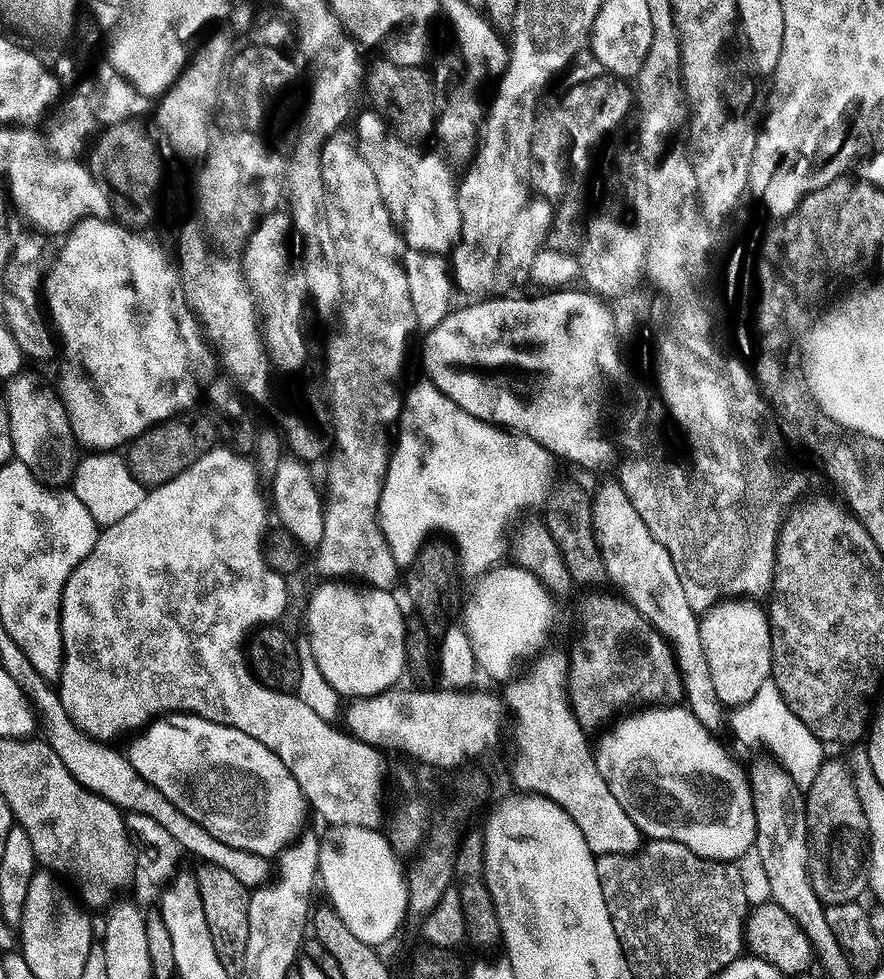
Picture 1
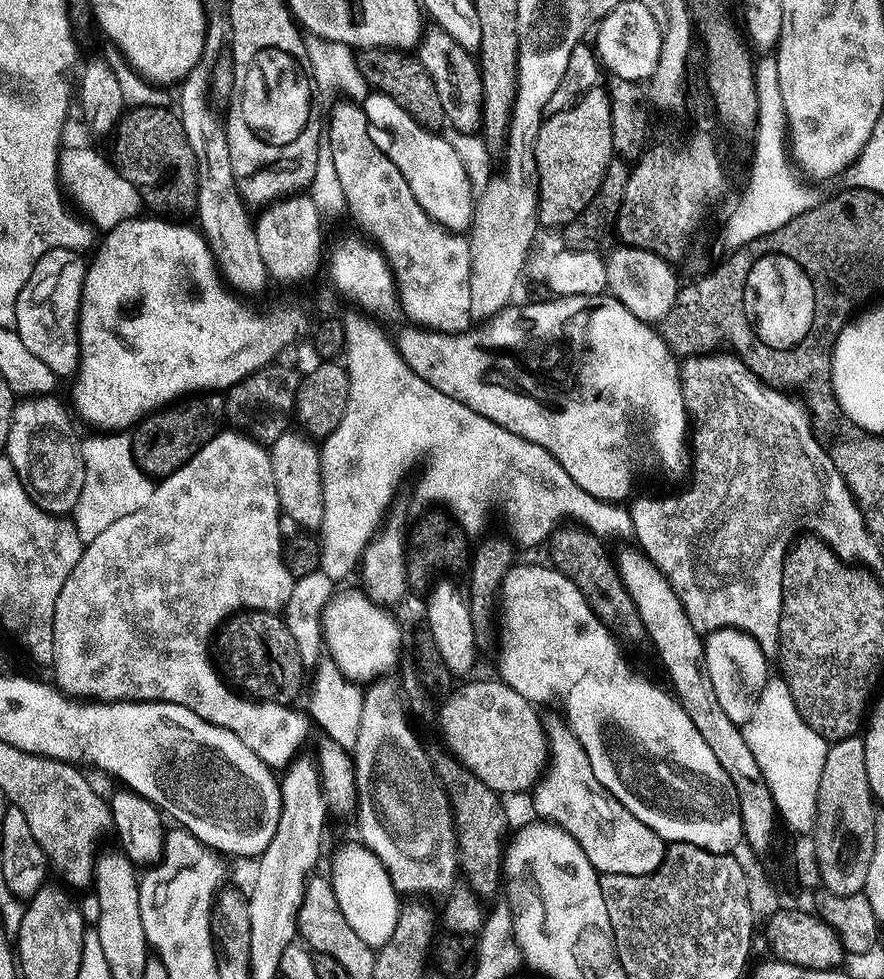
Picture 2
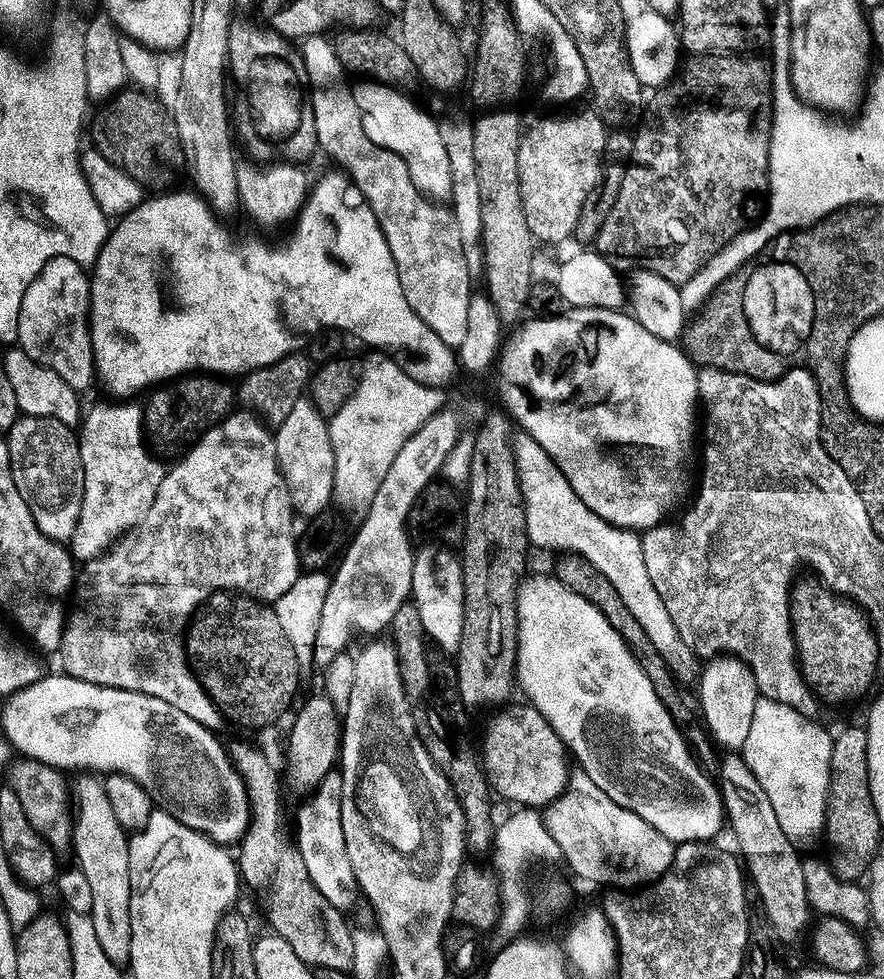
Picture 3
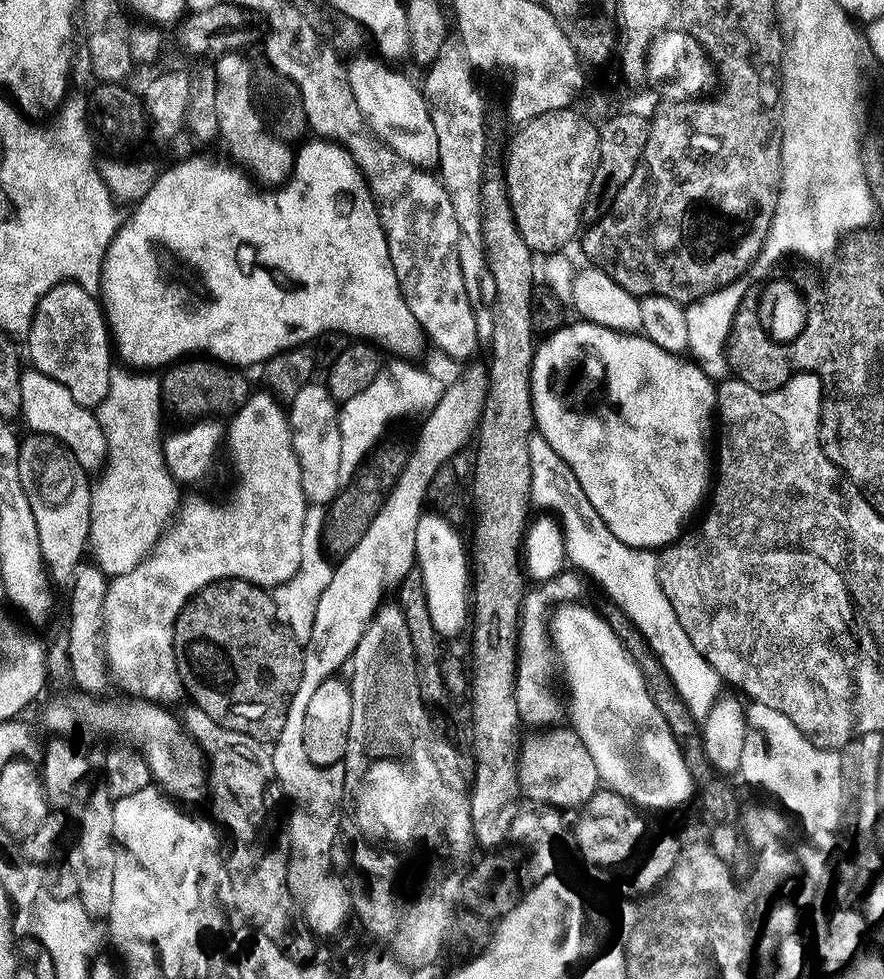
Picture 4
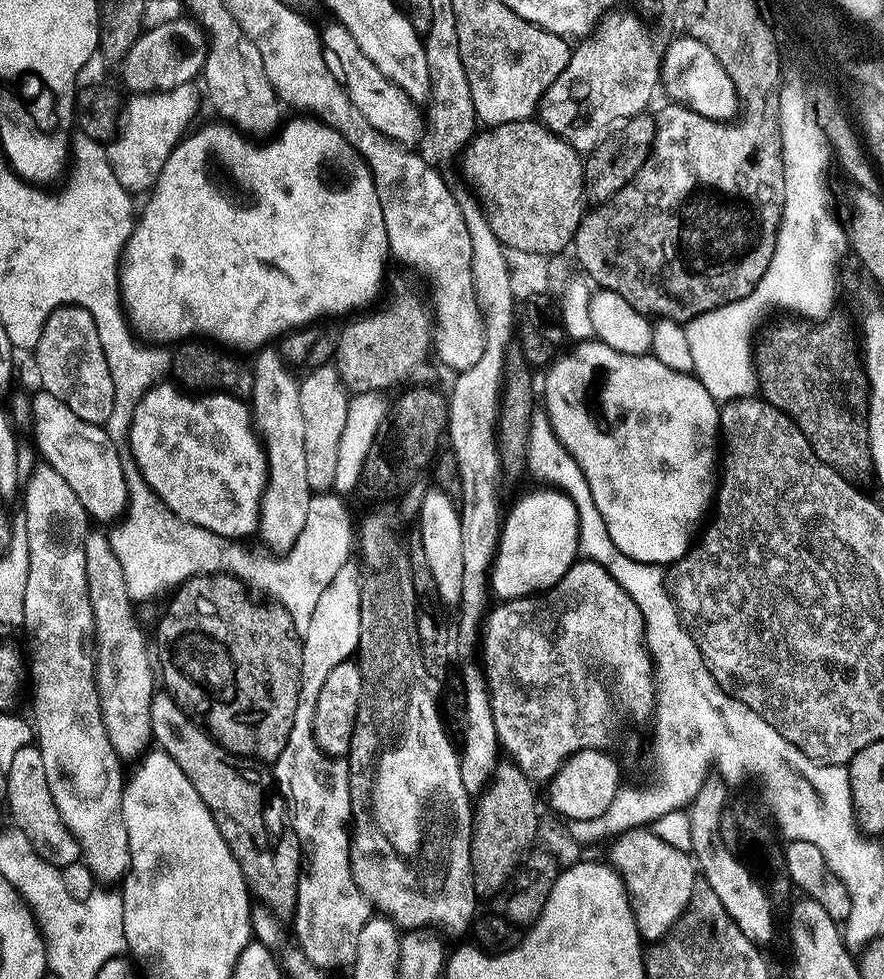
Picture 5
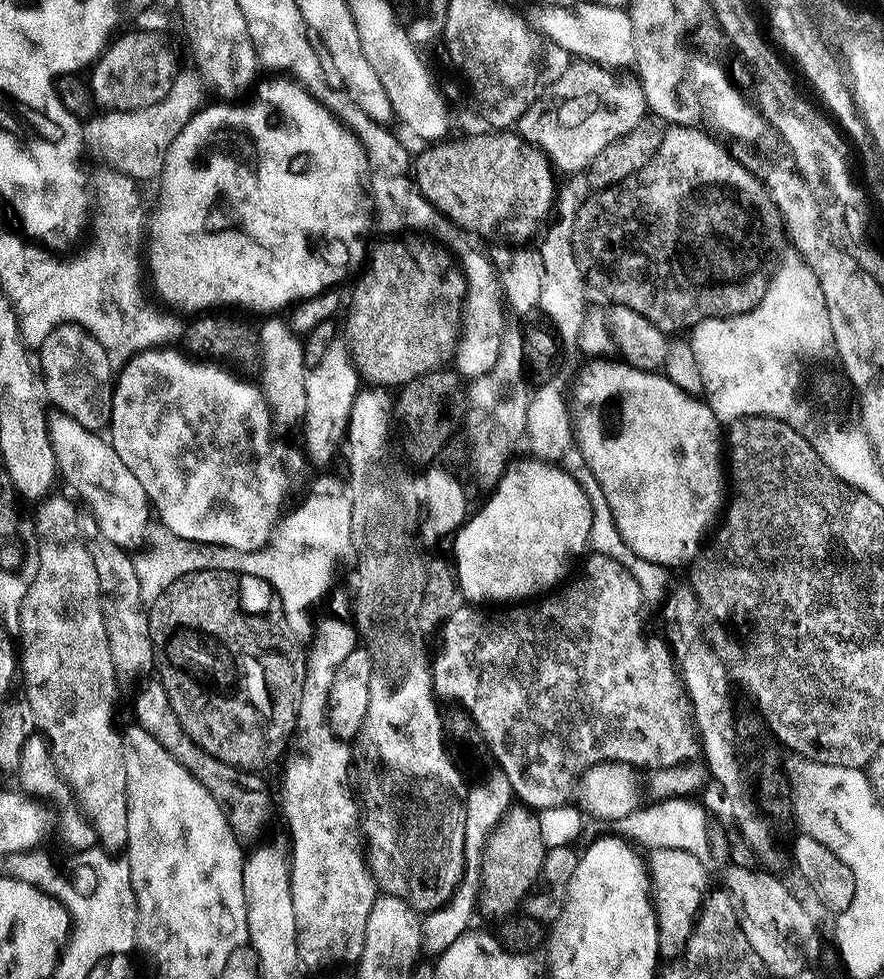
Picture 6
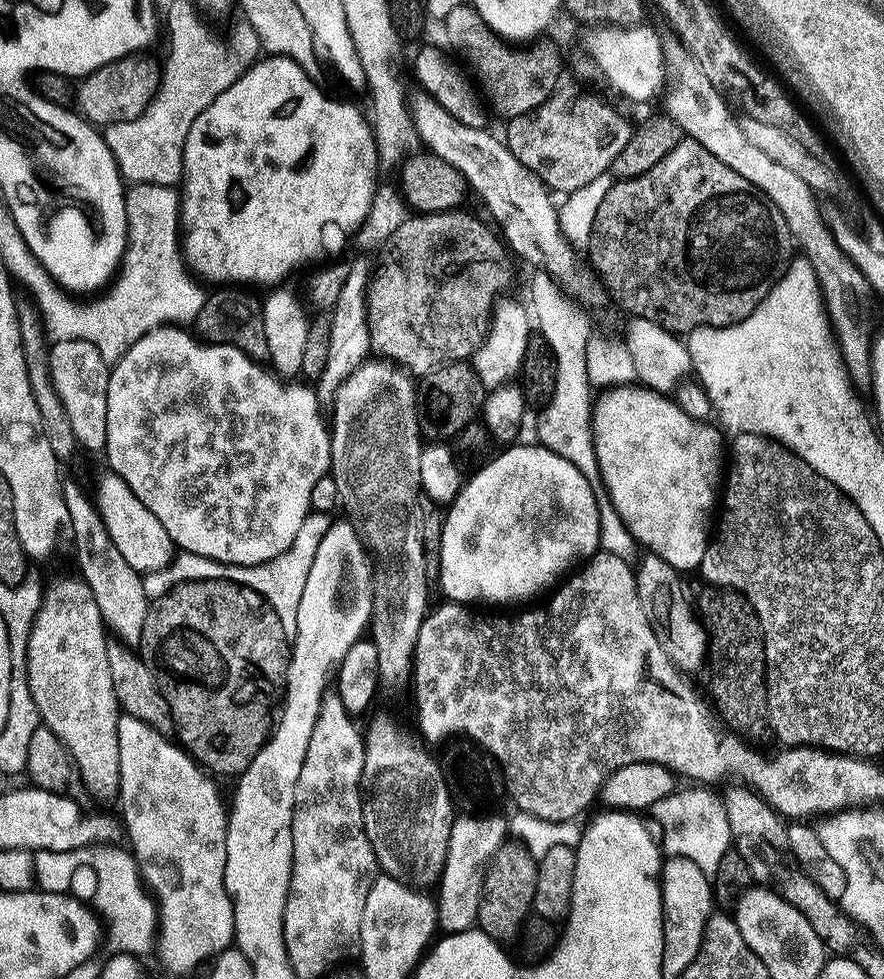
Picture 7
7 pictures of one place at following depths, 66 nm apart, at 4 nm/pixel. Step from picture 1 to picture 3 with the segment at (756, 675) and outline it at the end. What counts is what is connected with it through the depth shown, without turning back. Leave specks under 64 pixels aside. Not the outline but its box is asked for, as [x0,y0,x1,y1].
[700,654,761,750]

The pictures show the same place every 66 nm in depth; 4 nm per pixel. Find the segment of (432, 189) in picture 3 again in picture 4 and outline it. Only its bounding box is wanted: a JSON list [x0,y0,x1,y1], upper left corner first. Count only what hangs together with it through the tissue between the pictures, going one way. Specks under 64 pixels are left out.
[346,54,433,161]

